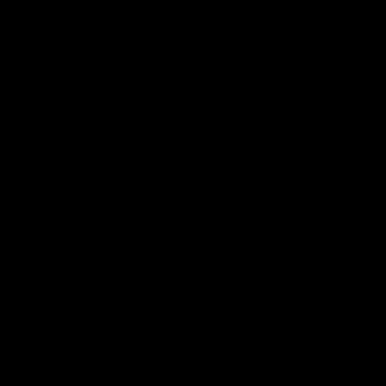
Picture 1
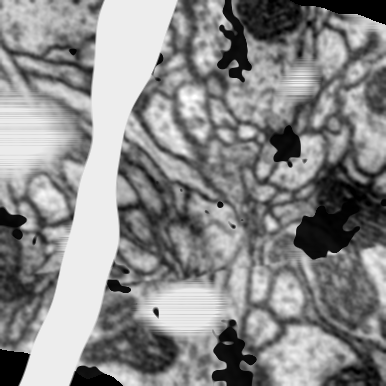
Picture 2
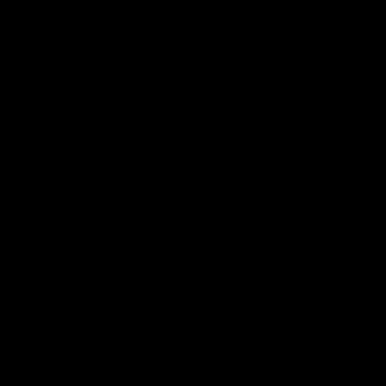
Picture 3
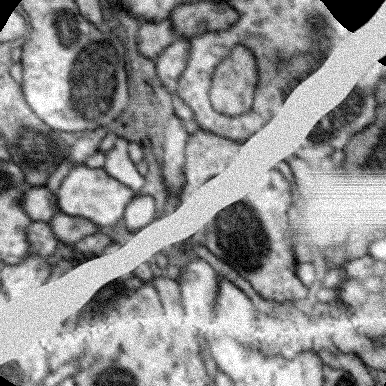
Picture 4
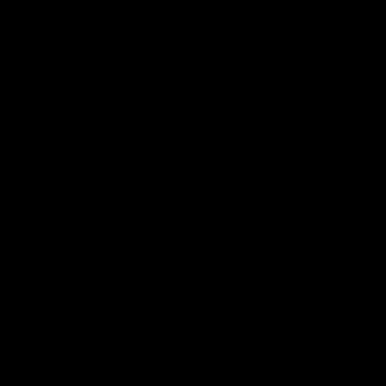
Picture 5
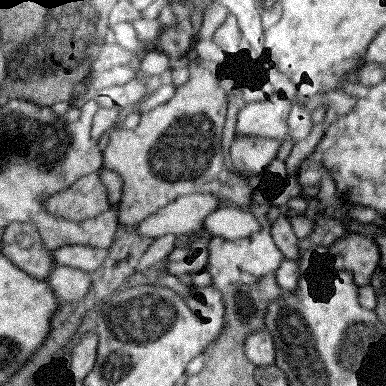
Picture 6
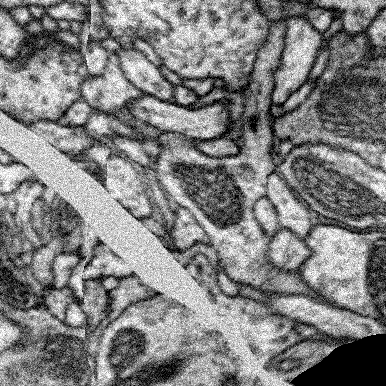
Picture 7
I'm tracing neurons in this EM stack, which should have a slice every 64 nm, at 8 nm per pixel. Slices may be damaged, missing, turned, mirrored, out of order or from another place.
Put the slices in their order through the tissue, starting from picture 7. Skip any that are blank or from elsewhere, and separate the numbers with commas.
7, 2, 4, 6

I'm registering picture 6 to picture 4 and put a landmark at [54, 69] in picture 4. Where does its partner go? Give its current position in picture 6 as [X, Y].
[152, 362]

